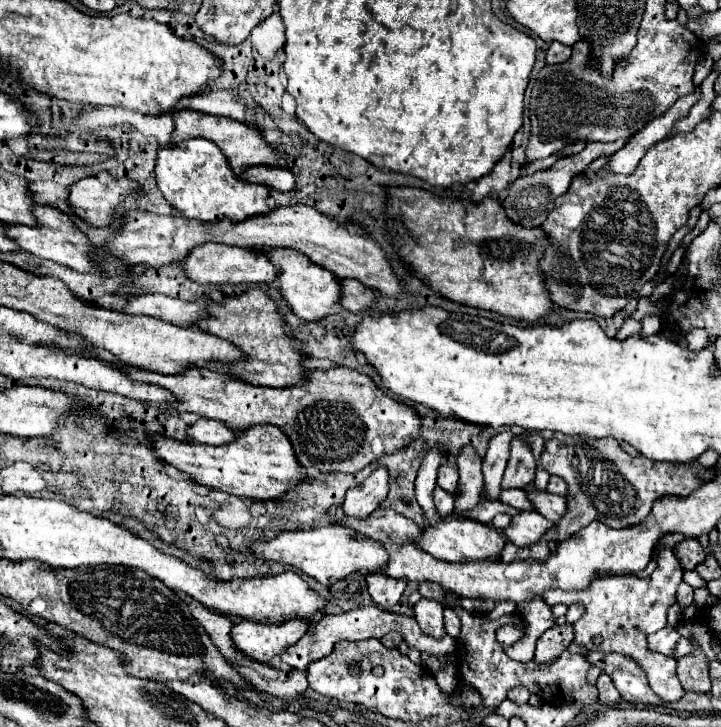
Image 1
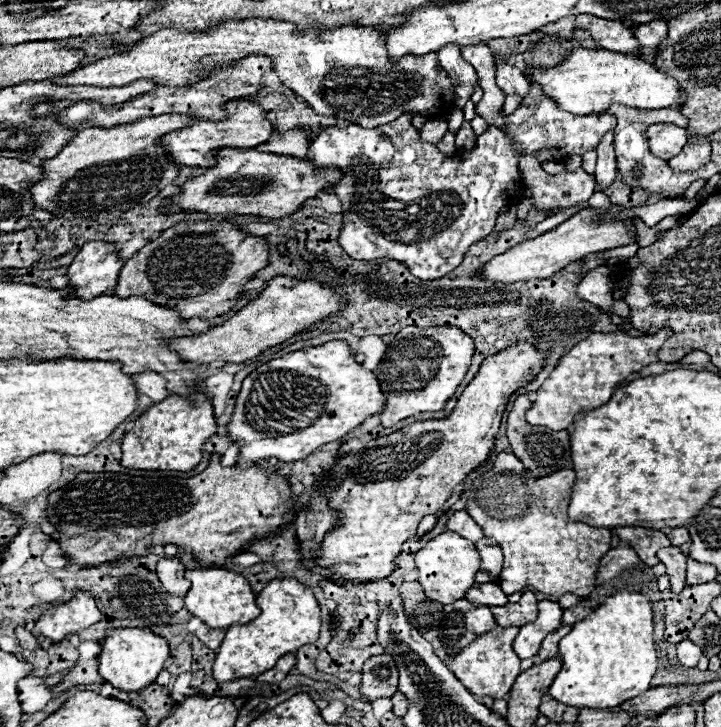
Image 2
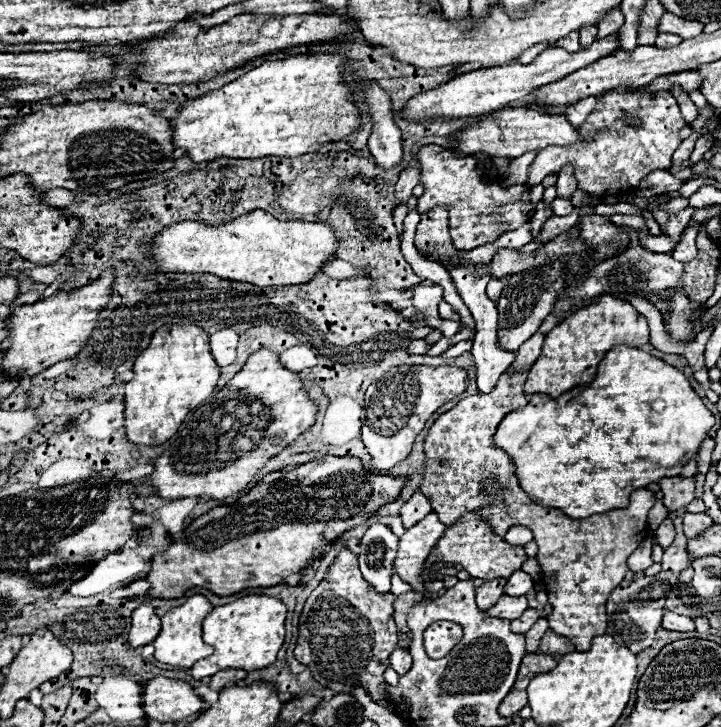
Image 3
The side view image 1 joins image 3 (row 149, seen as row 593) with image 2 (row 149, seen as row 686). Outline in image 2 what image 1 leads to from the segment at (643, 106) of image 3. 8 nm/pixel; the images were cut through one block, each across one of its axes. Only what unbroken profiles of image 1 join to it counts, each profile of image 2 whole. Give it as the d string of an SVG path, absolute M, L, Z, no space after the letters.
M654 124L648 128L648 140L650 140L650 150L664 158L670 160L684 148L686 144L686 130L674 124Z

